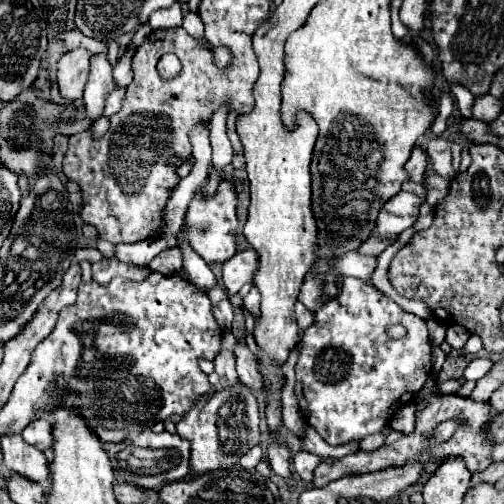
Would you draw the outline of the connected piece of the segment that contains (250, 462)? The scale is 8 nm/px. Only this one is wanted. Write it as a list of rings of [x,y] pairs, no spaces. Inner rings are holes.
[[[256,445],[254,449],[250,449],[248,453],[244,453],[242,457],[240,457],[240,465],[244,467],[244,469],[256,469],[256,465],[262,461],[262,449],[260,449],[260,445]]]

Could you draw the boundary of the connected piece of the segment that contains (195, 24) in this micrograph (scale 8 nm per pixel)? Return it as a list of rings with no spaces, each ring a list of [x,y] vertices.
[[[188,11],[188,13],[184,15],[184,23],[182,23],[182,27],[184,27],[192,37],[200,37],[202,31],[204,31],[198,13],[192,13],[192,11]]]

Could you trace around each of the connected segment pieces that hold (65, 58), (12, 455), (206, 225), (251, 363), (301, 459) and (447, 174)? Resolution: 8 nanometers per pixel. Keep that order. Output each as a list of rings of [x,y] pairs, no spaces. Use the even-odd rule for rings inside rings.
[[[76,49],[66,53],[58,61],[58,93],[62,105],[72,105],[82,97],[90,69],[90,53],[86,49]]]
[[[18,433],[2,435],[2,455],[4,455],[4,465],[10,471],[26,475],[36,483],[50,481],[50,467],[44,453],[28,445],[22,439],[22,435]]]
[[[224,177],[218,183],[214,197],[204,197],[198,189],[188,203],[182,229],[186,231],[188,245],[206,261],[206,263],[224,263],[236,253],[236,187],[232,177]]]
[[[238,343],[234,347],[234,357],[236,357],[236,371],[238,371],[238,379],[254,389],[256,393],[262,391],[262,377],[258,375],[258,363],[256,363],[256,355],[242,343]]]
[[[300,451],[296,453],[294,457],[294,467],[296,467],[296,473],[304,479],[304,481],[312,481],[312,475],[314,475],[314,469],[322,463],[322,457],[318,455],[312,455],[308,451]]]
[[[436,137],[430,141],[428,147],[428,157],[434,165],[434,171],[444,177],[444,179],[452,179],[456,173],[452,169],[452,151],[450,151],[450,143],[442,137]]]

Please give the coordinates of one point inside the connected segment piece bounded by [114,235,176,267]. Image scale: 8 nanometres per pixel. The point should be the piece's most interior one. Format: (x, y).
(141, 254)

